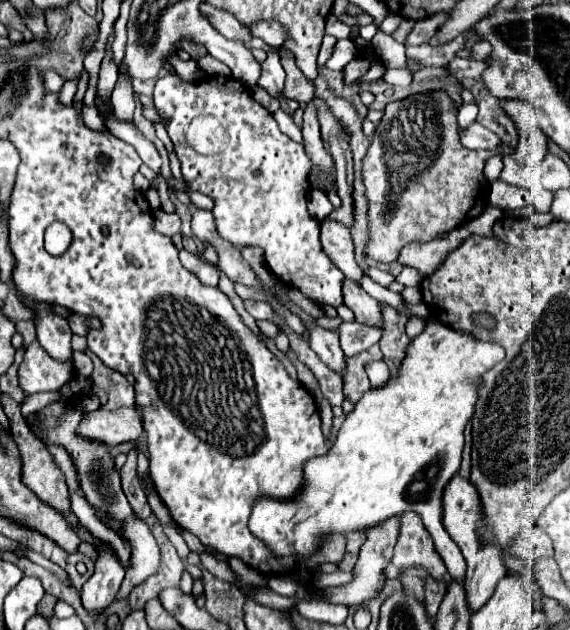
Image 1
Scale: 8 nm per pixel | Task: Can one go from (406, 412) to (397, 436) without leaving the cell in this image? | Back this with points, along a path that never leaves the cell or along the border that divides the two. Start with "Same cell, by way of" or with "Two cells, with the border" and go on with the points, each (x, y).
Same cell, by way of (412, 426)

